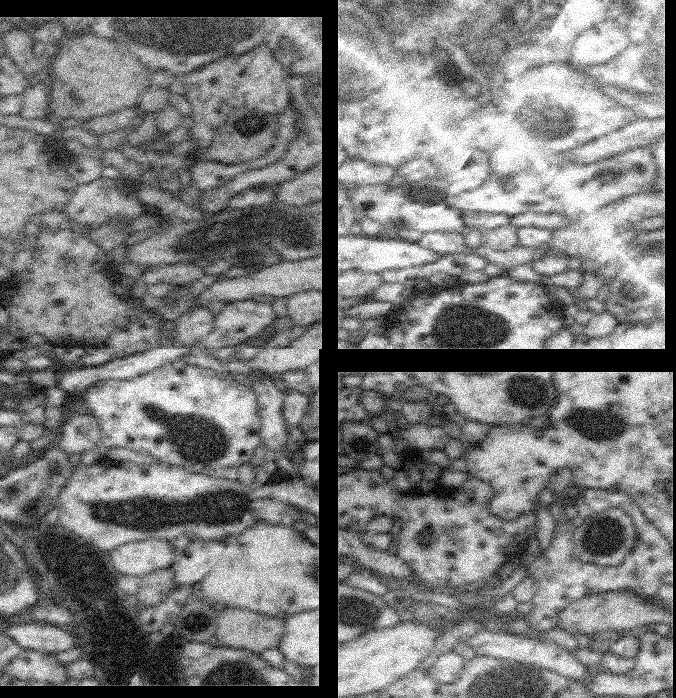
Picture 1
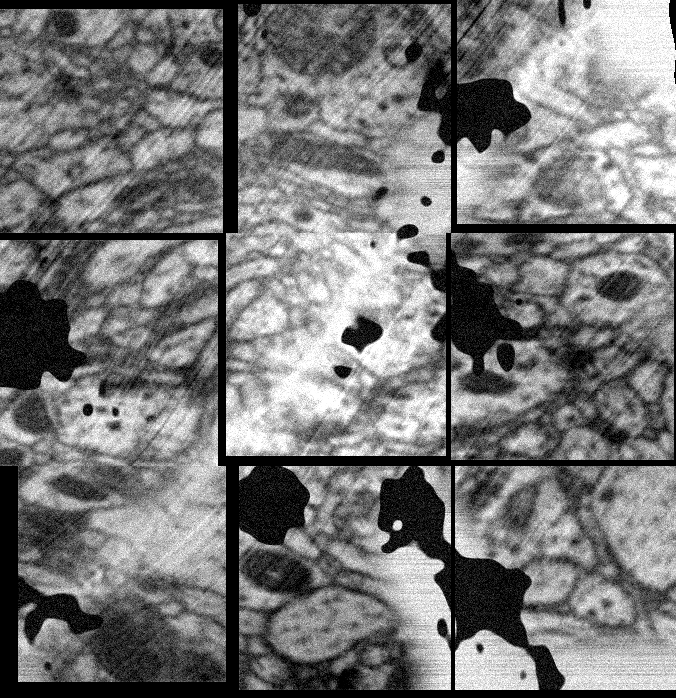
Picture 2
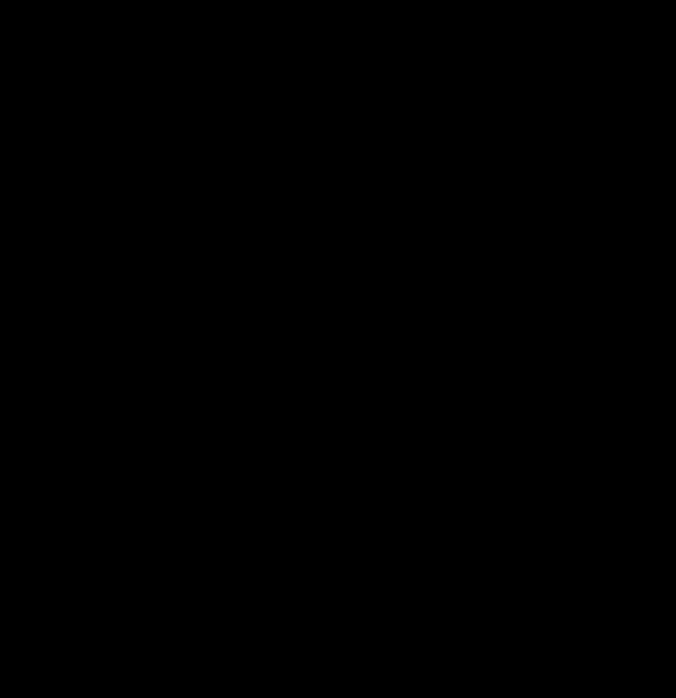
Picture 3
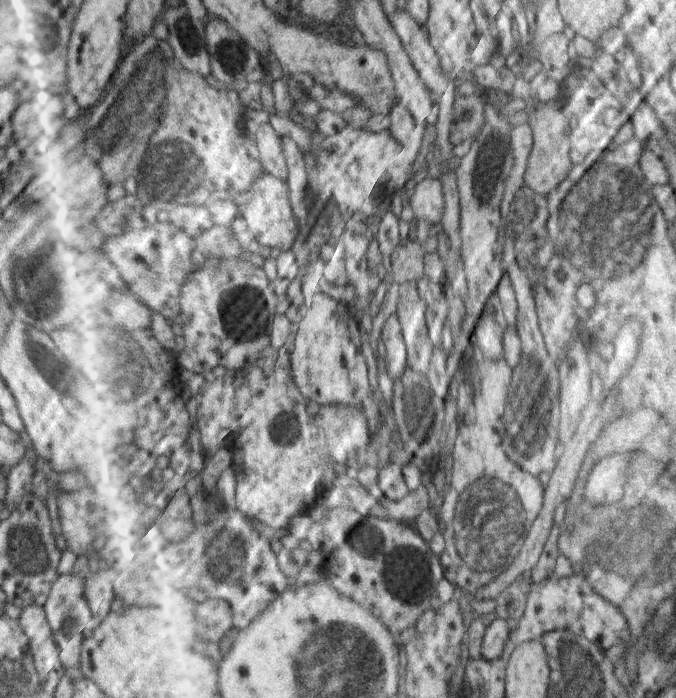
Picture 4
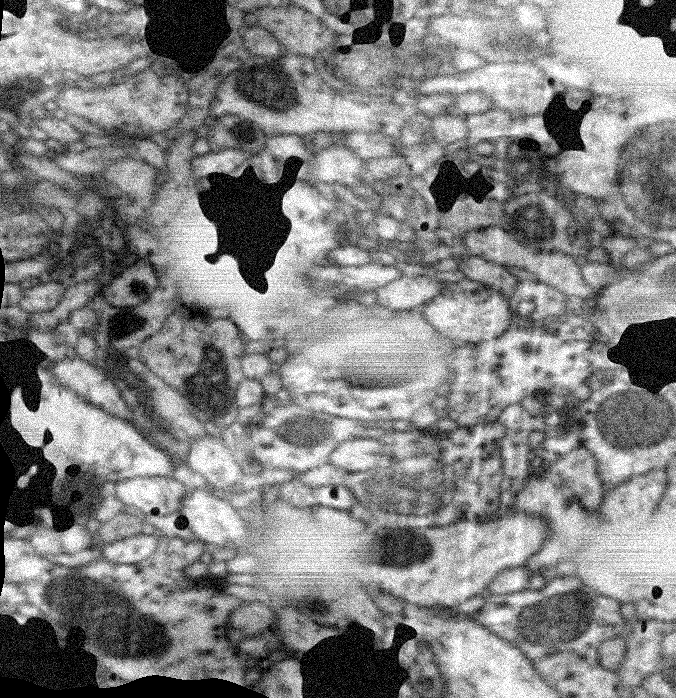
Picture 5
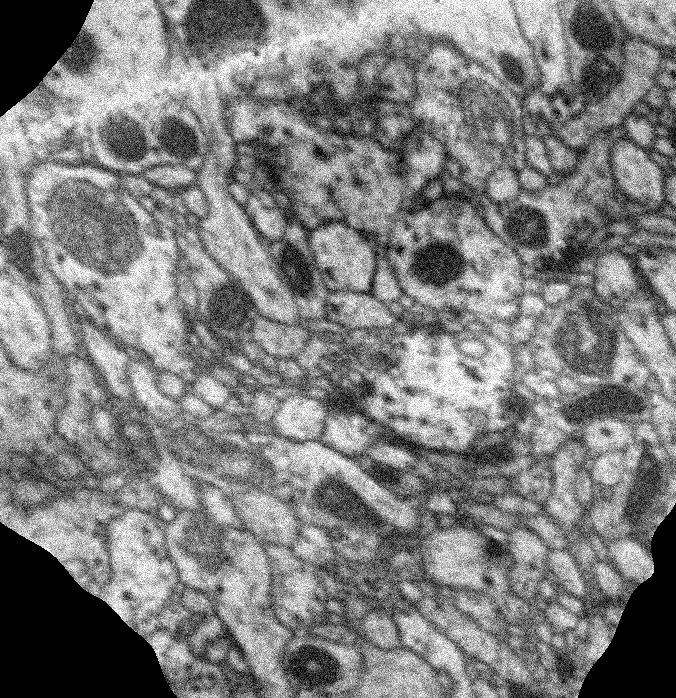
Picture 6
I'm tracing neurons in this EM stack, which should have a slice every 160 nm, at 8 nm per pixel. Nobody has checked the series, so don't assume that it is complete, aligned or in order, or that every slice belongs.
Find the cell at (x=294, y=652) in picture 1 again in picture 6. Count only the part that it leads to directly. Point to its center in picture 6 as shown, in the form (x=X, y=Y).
(x=488, y=28)

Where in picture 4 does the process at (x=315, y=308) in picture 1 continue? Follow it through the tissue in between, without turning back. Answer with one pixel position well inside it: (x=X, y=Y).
(x=427, y=200)

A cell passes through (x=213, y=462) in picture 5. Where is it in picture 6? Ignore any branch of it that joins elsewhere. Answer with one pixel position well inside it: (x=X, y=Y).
(x=615, y=279)

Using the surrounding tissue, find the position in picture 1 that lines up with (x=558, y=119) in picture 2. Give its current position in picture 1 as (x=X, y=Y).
(x=613, y=111)

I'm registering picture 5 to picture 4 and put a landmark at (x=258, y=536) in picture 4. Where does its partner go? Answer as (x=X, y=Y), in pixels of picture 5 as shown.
(x=621, y=384)

